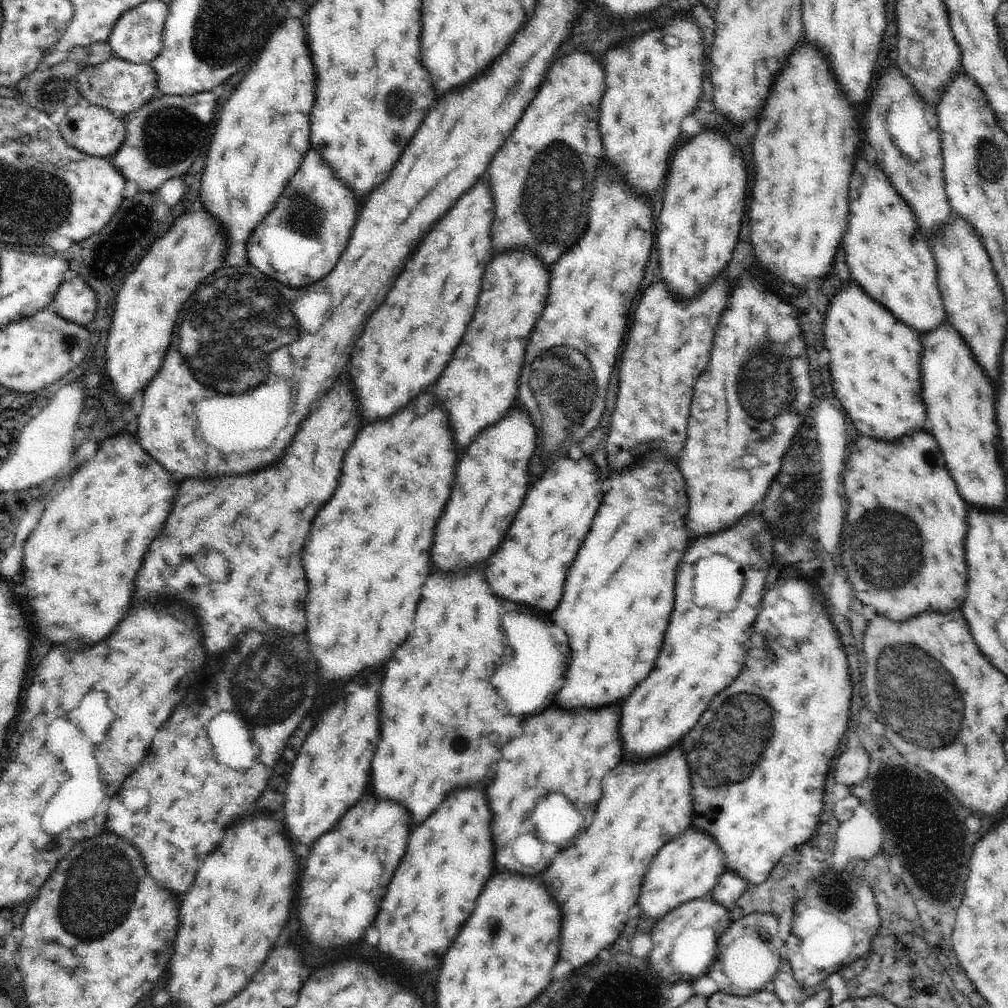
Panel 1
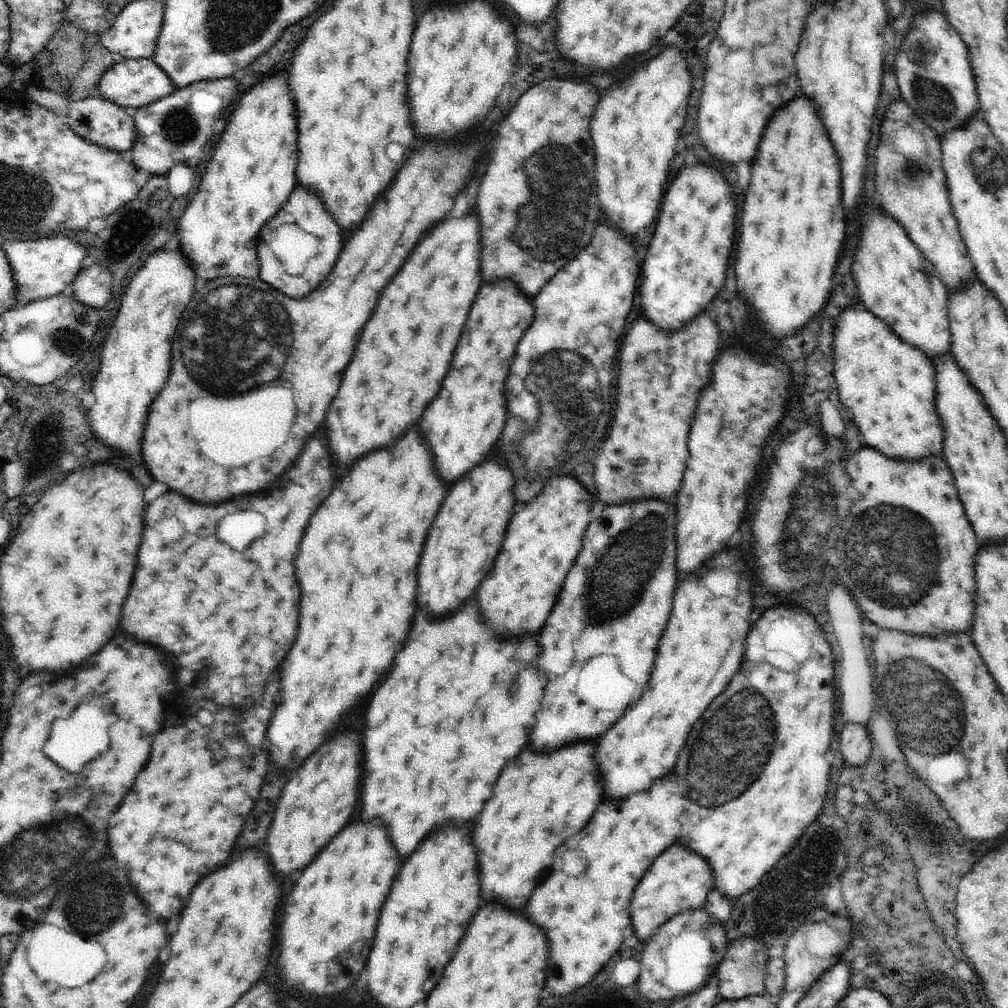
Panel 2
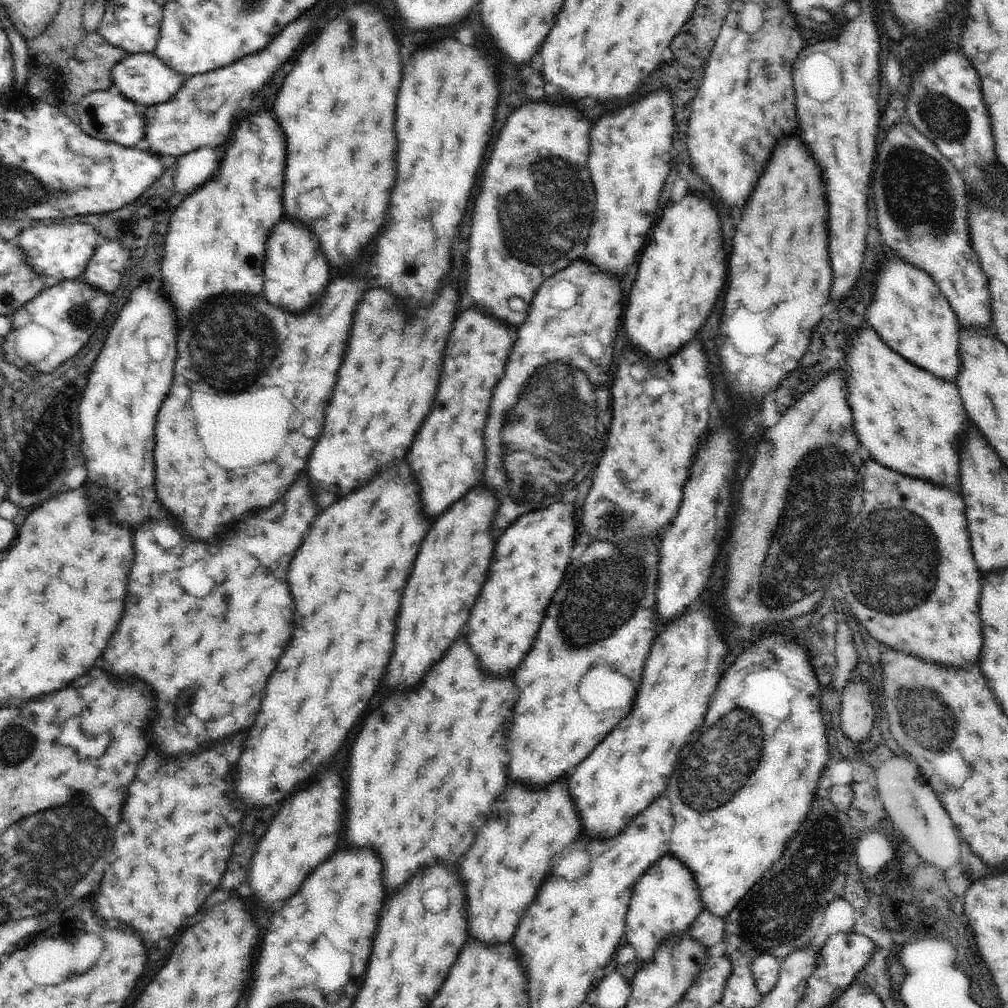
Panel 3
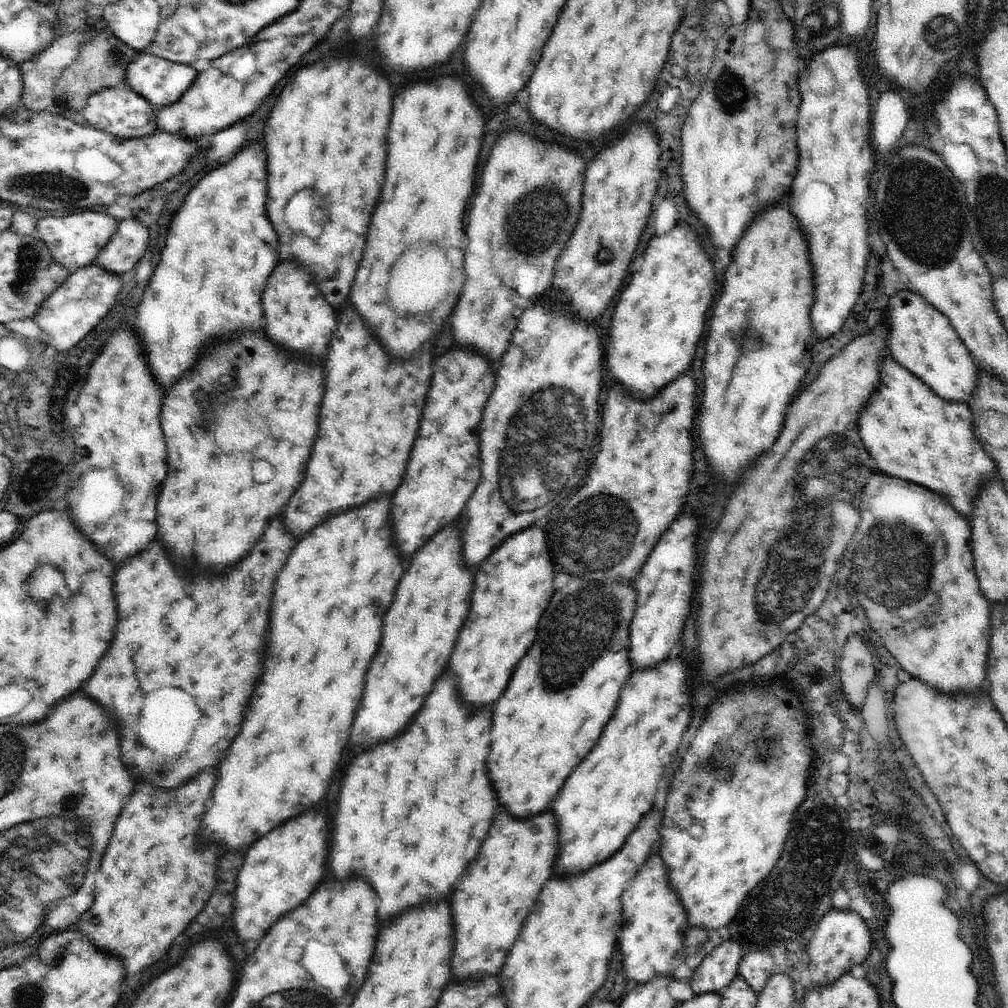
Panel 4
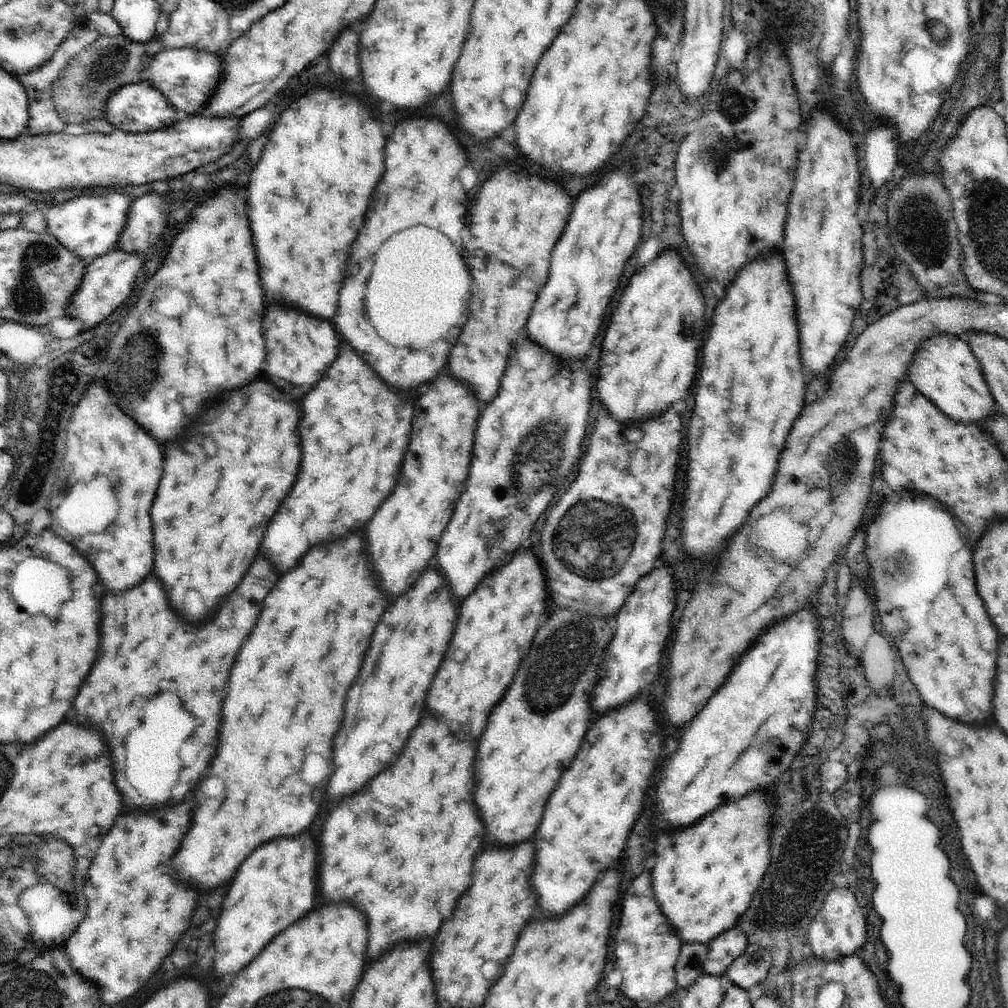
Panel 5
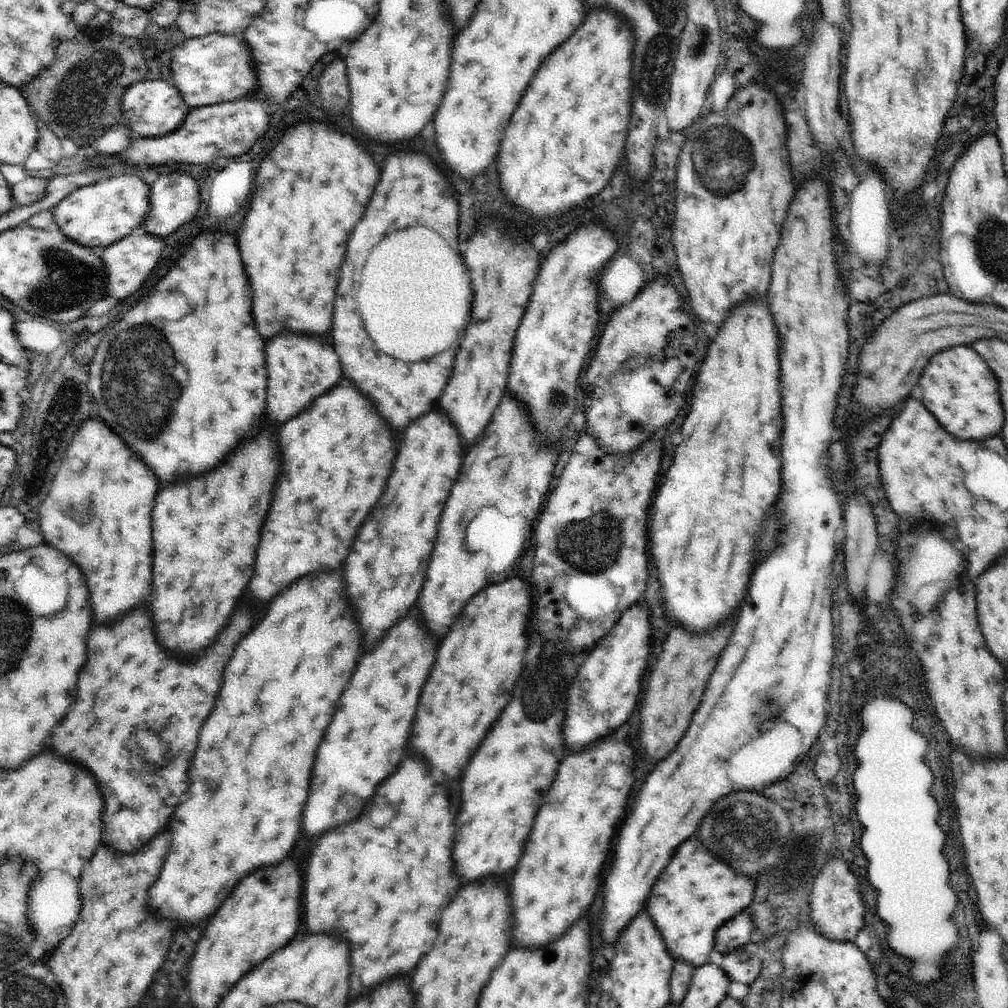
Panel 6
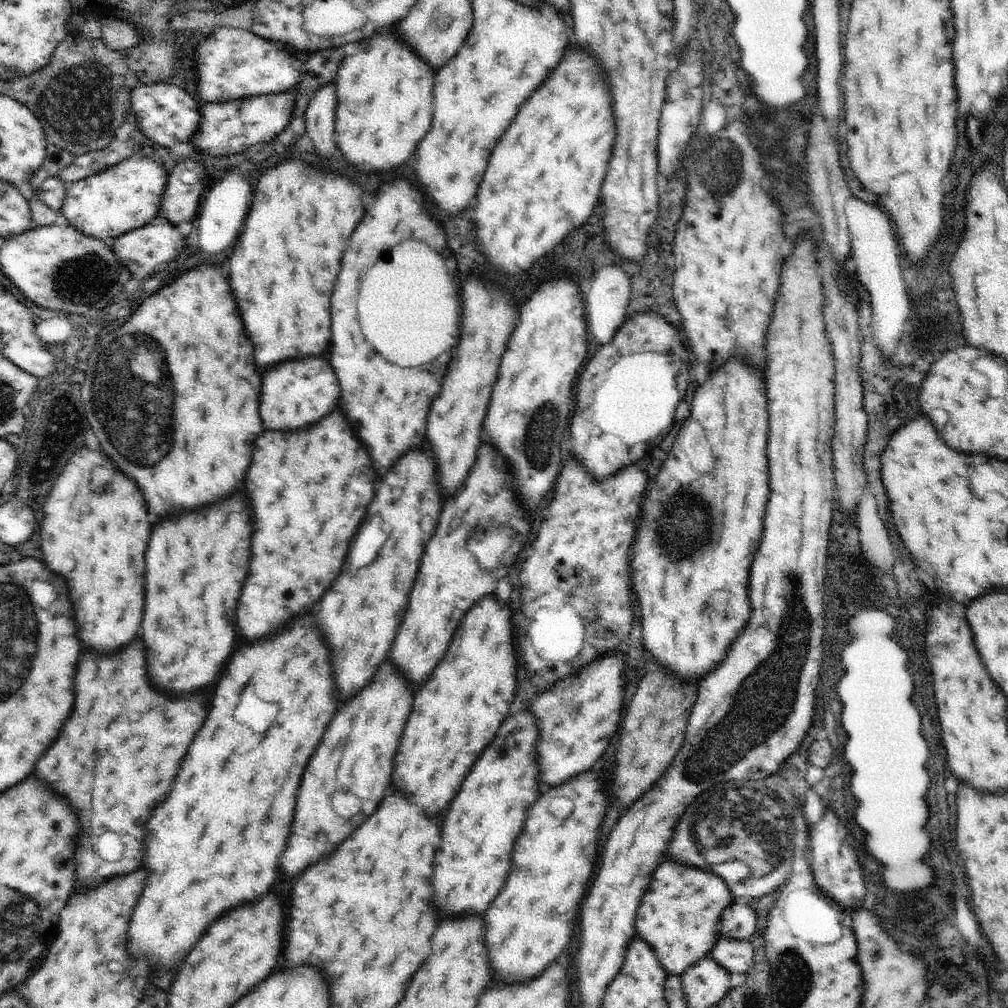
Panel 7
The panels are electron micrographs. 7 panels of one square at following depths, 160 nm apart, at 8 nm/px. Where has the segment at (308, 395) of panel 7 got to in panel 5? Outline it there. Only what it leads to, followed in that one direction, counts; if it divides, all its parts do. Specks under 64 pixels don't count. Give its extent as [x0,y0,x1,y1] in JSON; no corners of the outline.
[264,304,338,398]

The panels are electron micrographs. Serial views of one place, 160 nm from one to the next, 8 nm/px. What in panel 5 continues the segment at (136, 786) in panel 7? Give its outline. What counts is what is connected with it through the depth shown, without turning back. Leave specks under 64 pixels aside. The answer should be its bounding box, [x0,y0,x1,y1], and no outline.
[74,554,278,810]

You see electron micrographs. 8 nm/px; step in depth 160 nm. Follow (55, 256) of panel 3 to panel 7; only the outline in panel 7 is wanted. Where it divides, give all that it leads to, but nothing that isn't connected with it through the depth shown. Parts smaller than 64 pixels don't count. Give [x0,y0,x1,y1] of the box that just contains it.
[58,158,167,242]

